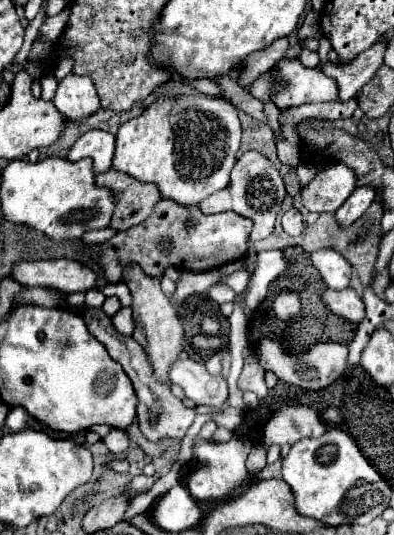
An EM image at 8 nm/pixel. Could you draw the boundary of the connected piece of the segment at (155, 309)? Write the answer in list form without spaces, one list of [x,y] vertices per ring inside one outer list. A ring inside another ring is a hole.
[[[127,265],[123,269],[123,283],[131,289],[131,309],[133,309],[133,321],[135,321],[135,329],[133,329],[133,339],[139,339],[139,343],[143,343],[143,347],[147,347],[147,355],[151,355],[151,367],[155,367],[155,375],[159,375],[159,379],[163,379],[163,383],[171,385],[167,371],[171,369],[171,363],[175,363],[175,359],[179,359],[181,347],[183,347],[183,325],[175,313],[175,309],[171,307],[169,299],[163,295],[161,287],[159,287],[159,277],[151,277],[145,275],[143,269],[139,265]]]

